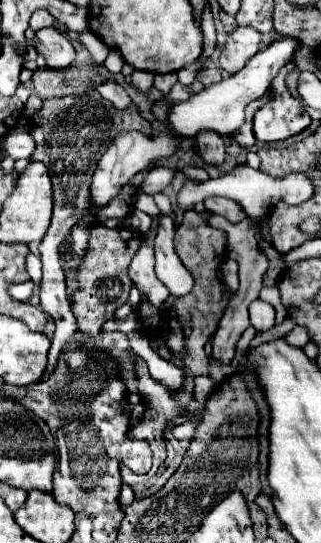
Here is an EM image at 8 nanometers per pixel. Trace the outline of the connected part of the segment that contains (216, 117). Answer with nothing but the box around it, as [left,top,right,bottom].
[170,35,300,137]

